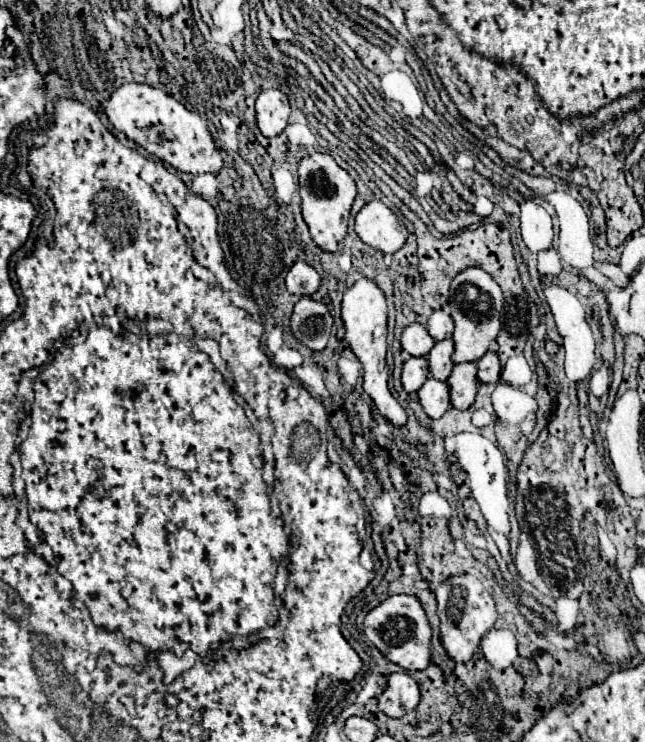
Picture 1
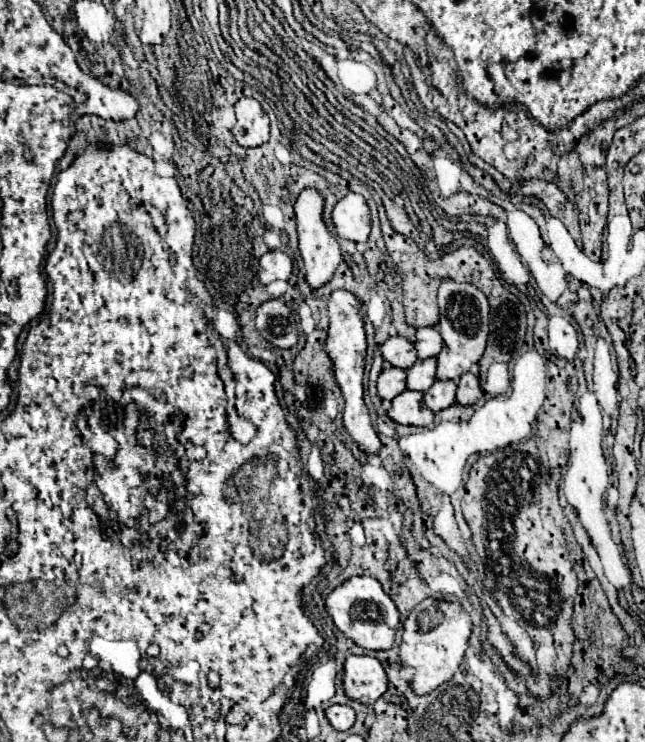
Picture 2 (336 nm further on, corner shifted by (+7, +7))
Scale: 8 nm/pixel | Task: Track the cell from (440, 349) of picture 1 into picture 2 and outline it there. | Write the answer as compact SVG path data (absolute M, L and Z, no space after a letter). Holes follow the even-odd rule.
M436 357L420 359L408 369L408 389L412 391L428 391L436 381Z

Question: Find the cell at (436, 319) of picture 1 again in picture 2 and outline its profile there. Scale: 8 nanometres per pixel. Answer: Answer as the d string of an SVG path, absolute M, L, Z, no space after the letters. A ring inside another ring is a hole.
M420 327L416 331L414 347L418 351L418 359L436 357L440 353L440 349L442 349L442 335L438 333L436 327Z

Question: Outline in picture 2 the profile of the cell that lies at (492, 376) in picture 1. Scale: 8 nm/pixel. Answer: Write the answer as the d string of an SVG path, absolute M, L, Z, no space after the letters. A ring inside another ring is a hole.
M470 371L464 373L458 381L458 393L456 393L456 401L460 405L472 405L476 403L478 399L482 399L484 393L480 389L480 381L476 375L472 375Z

